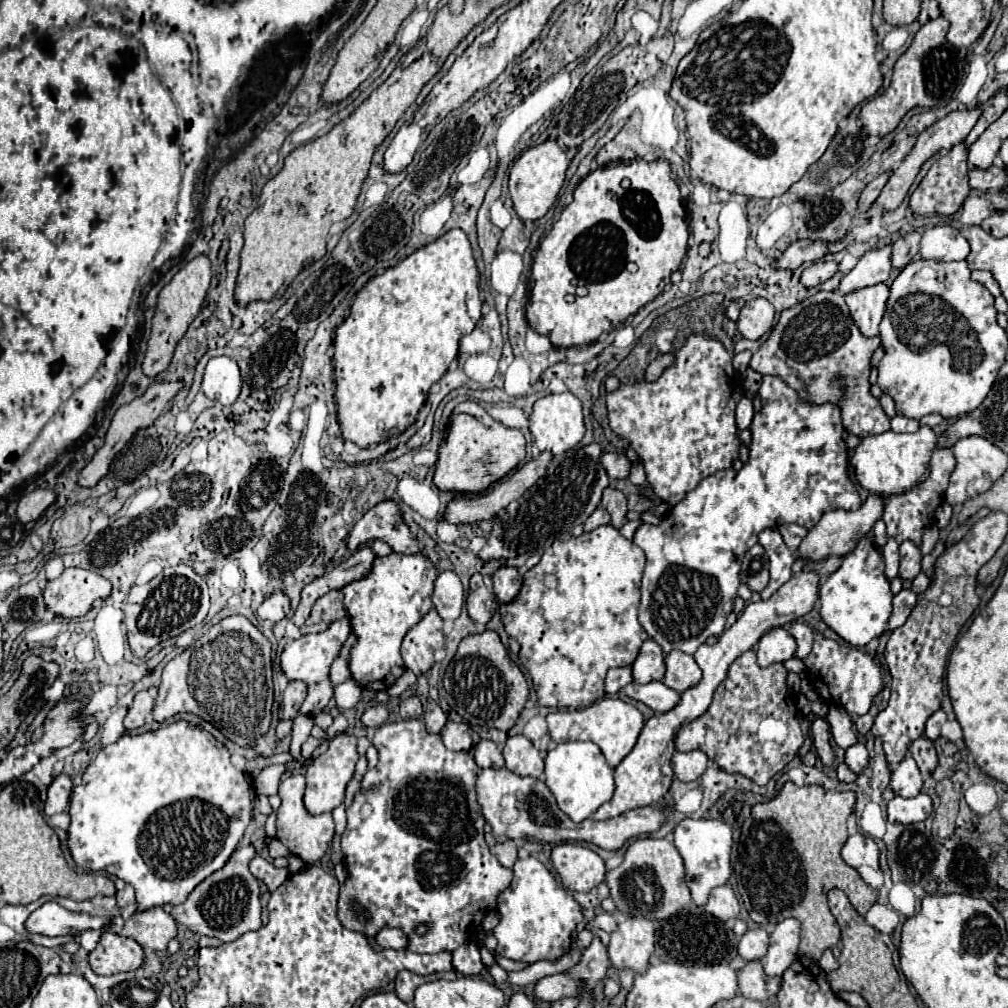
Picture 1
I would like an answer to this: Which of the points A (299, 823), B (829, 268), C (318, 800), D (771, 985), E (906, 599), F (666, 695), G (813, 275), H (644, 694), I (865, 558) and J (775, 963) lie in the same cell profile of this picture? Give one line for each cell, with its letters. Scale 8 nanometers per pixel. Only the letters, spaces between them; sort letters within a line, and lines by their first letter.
A
B G
C
D
E
F H
I
J

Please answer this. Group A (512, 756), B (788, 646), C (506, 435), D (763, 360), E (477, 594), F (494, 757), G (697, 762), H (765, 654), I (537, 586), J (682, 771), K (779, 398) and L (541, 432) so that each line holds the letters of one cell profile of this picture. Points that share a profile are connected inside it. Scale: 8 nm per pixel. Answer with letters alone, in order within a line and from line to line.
A
B H
C
D
E
F
G J
I
K
L

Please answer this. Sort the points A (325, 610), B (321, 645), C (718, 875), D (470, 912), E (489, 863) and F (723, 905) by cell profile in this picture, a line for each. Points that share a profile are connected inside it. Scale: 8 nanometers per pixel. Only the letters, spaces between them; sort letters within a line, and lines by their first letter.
A
B
C
D E
F

